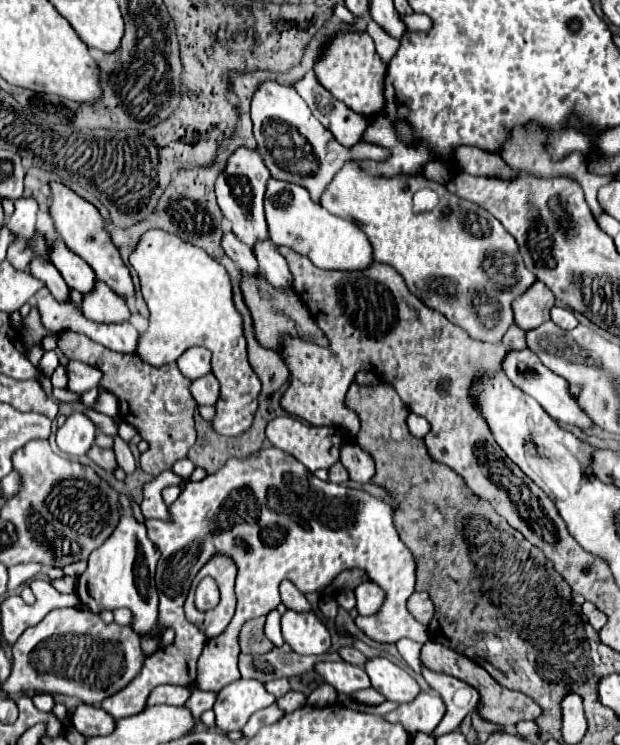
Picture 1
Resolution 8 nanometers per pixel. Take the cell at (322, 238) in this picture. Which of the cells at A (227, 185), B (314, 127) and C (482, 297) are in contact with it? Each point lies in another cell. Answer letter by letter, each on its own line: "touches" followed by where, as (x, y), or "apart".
A: touches (264, 208)
B: touches (299, 186)
C: touches (355, 224)

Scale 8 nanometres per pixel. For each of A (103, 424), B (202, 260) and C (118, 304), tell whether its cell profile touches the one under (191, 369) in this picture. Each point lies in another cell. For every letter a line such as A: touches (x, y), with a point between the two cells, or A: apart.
A: apart
B: touches (199, 346)
C: apart

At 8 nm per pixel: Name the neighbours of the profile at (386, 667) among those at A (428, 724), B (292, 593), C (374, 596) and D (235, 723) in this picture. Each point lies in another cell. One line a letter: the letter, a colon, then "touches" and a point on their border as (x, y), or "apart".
A: touches (412, 698)
B: apart
C: apart
D: apart

